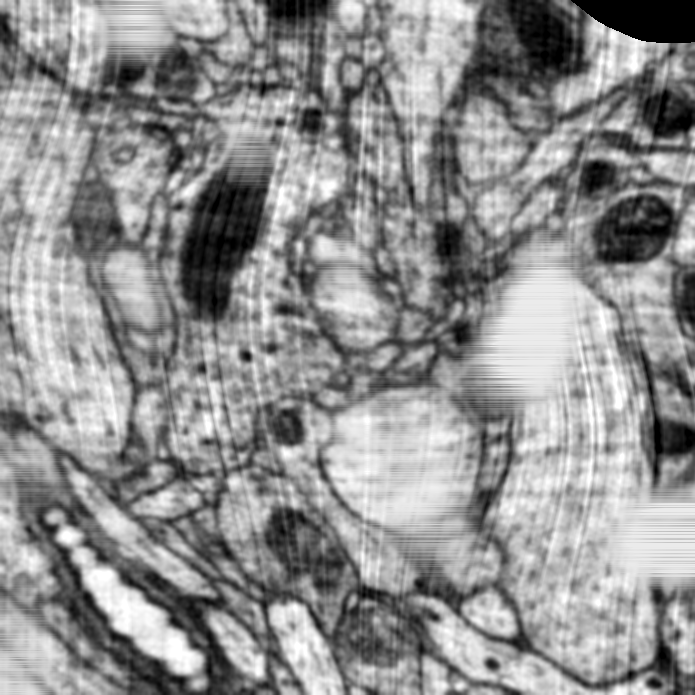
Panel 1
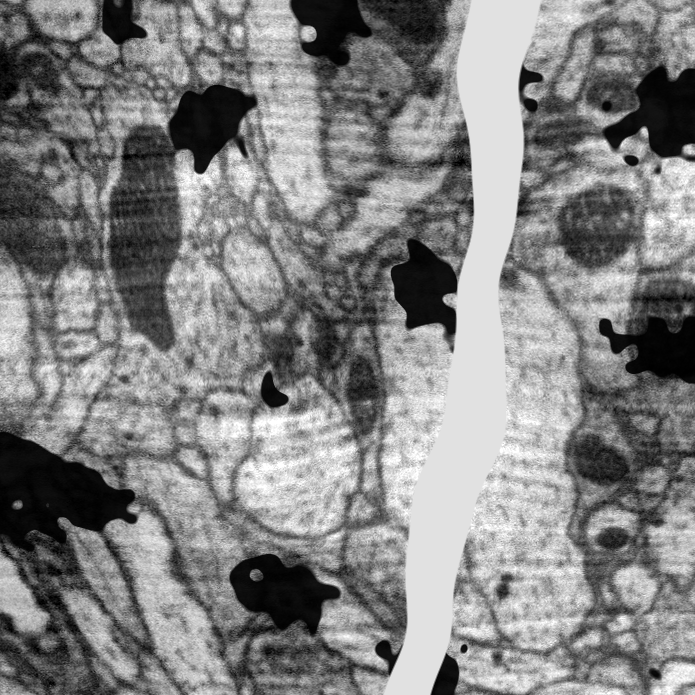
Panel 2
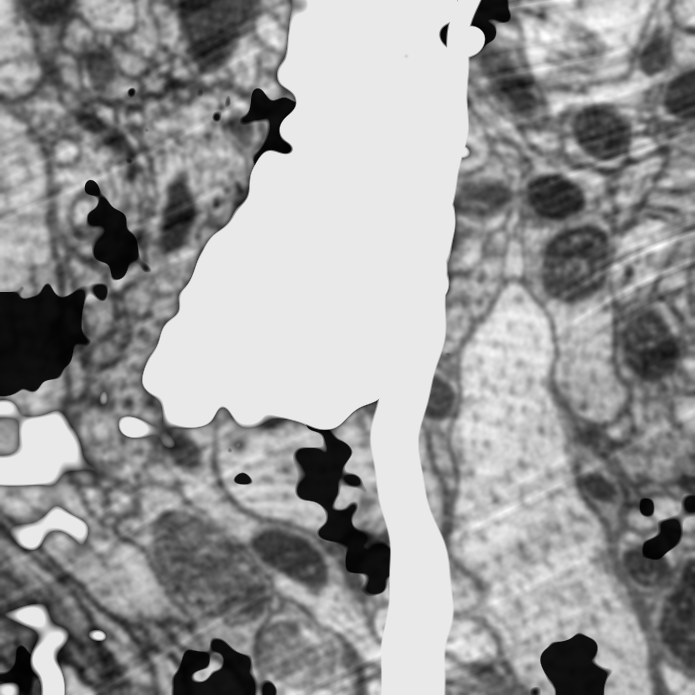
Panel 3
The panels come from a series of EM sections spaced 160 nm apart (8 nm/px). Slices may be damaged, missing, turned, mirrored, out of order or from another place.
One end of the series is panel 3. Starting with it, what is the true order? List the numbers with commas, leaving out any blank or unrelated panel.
3, 1, 2

